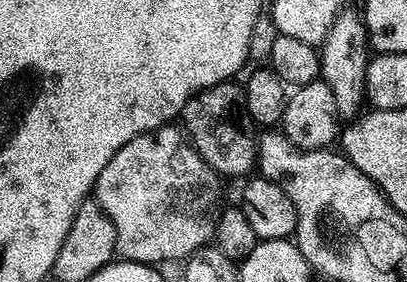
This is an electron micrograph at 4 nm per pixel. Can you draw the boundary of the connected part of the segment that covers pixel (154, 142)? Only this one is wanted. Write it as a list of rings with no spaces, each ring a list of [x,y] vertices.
[[[168,125],[154,133],[138,135],[112,157],[97,177],[93,199],[113,223],[115,250],[124,260],[152,265],[163,265],[161,263],[170,259],[183,261],[214,240],[215,226],[224,202],[224,180],[203,160],[188,136],[178,129],[175,125]]]

